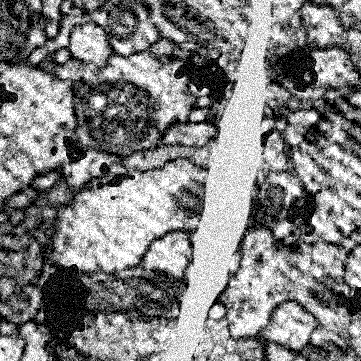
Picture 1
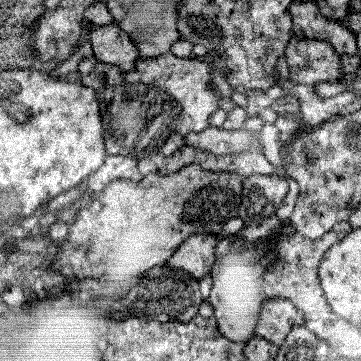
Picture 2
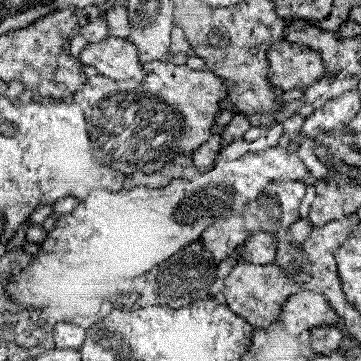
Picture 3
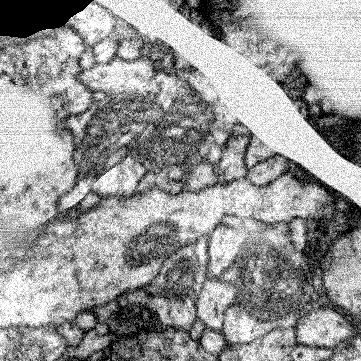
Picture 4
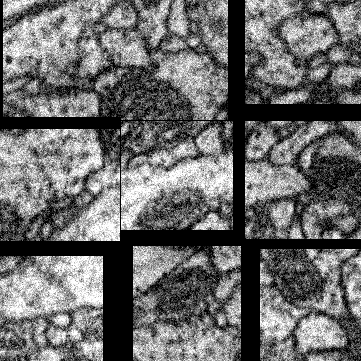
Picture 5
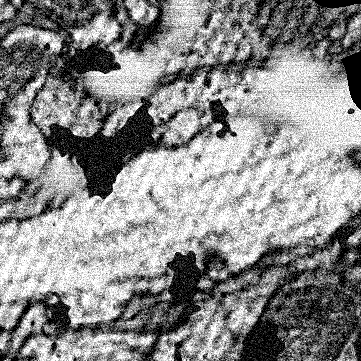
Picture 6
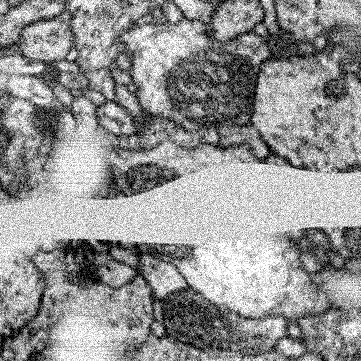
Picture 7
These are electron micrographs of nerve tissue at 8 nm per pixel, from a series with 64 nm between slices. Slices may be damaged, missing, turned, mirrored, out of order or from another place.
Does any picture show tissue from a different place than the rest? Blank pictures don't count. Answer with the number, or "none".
6

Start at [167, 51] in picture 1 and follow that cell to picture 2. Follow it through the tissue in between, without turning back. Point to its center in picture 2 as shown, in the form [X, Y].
[183, 49]

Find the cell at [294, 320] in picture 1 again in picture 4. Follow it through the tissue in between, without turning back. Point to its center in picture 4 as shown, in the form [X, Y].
[323, 328]

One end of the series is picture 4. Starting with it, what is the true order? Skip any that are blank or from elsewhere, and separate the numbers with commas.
4, 5, 3, 7, 2, 1

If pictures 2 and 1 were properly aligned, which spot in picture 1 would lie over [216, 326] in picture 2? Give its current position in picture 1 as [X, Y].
[226, 328]

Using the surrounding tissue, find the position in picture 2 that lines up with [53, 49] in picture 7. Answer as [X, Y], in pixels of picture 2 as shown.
[304, 68]

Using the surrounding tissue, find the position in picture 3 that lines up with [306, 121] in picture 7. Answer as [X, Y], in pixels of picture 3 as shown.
[36, 159]

